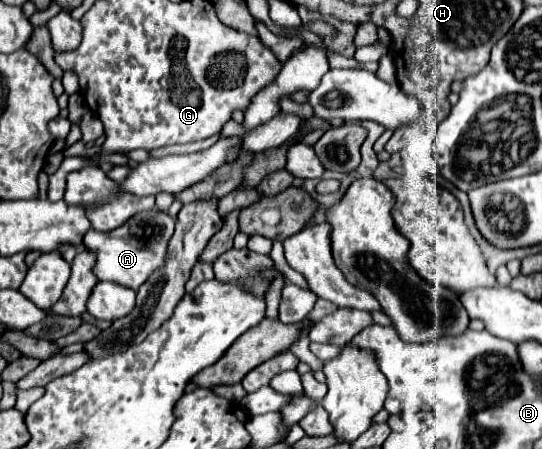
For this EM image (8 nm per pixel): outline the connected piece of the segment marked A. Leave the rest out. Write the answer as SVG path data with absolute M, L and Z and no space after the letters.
M143 212L143 216L133 216L127 224L119 226L115 232L97 232L89 230L83 236L83 248L93 250L97 254L97 262L93 266L93 274L99 280L109 280L121 284L131 290L139 290L139 286L147 280L147 276L163 266L169 238L173 236L175 220L169 218L165 212Z

